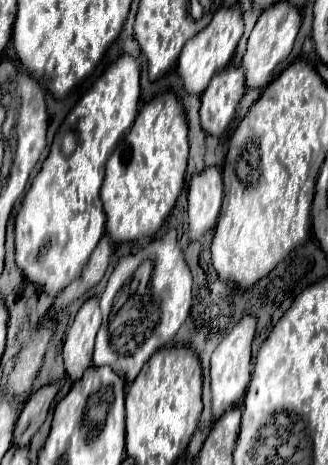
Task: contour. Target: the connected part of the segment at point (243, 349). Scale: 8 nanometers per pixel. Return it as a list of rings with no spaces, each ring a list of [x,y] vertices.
[[[244,315],[212,353],[210,379],[212,379],[212,415],[214,415],[214,419],[222,417],[246,393],[246,387],[250,383],[250,373],[252,373],[250,347],[252,347],[254,333],[256,333],[254,319],[250,319],[250,315]]]

